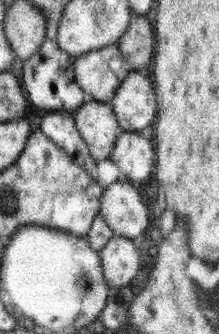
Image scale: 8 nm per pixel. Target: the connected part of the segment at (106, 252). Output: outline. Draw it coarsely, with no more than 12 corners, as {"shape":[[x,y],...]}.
{"shape":[[112,236],[101,249],[109,287],[128,285],[141,269],[137,242]]}

